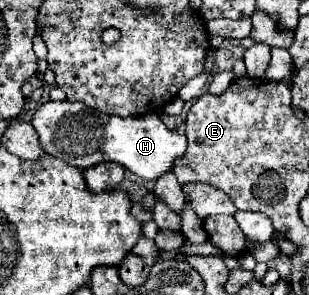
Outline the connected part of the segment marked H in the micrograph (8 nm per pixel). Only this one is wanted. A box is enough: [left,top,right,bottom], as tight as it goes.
[32,102,186,180]

